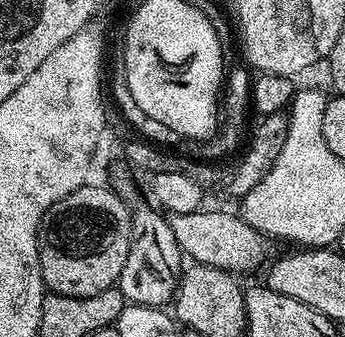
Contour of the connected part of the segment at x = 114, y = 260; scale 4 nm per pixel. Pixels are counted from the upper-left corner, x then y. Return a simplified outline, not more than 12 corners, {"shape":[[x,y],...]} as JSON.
{"shape":[[85,185],[40,223],[49,292],[117,286],[131,249],[130,207]]}

